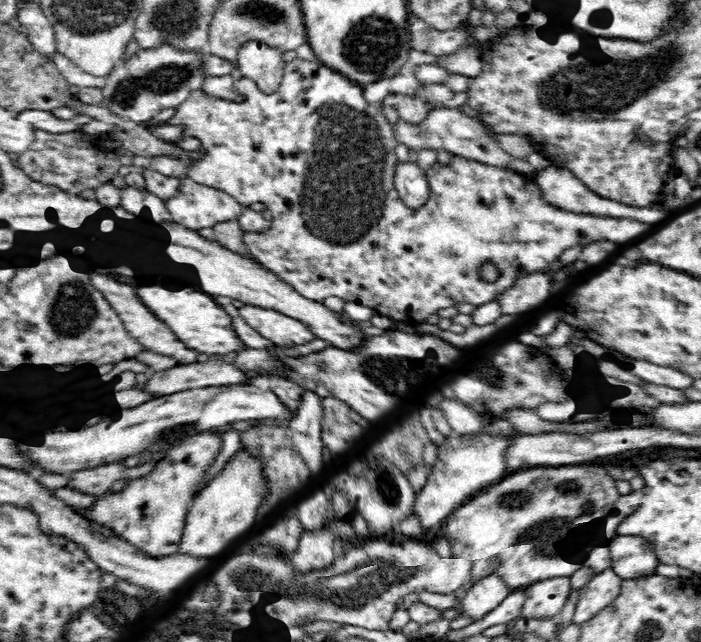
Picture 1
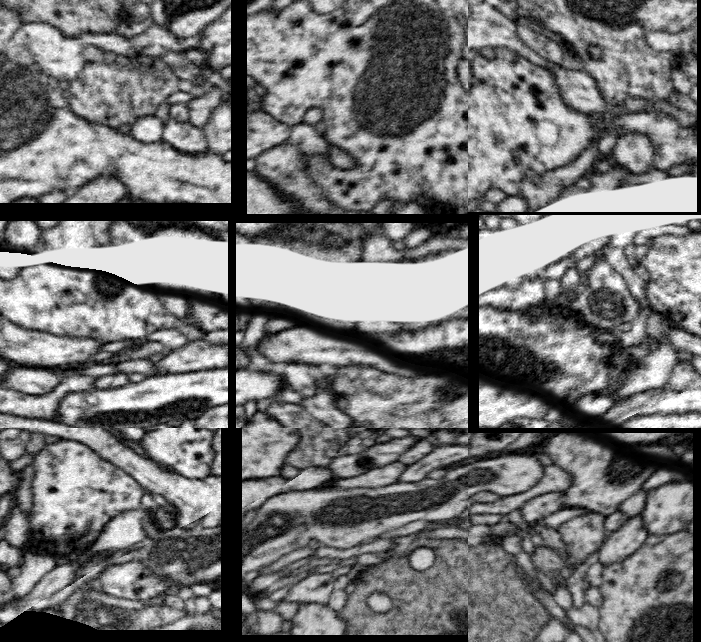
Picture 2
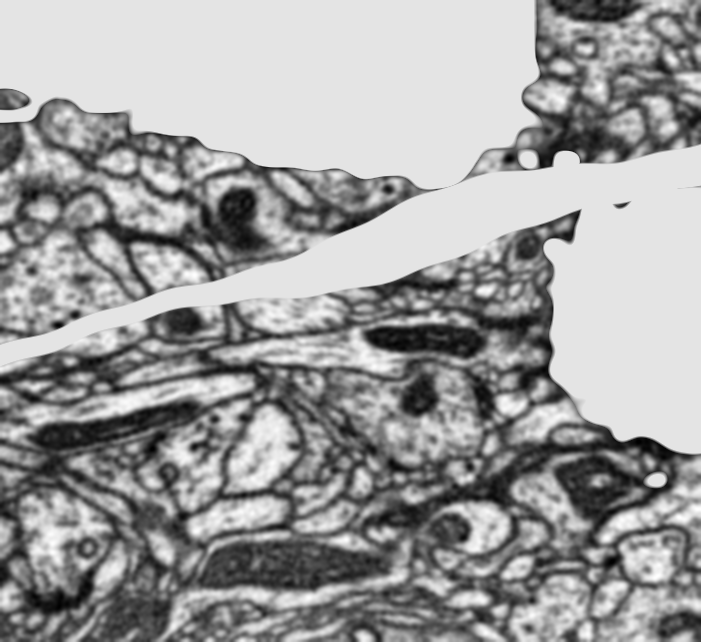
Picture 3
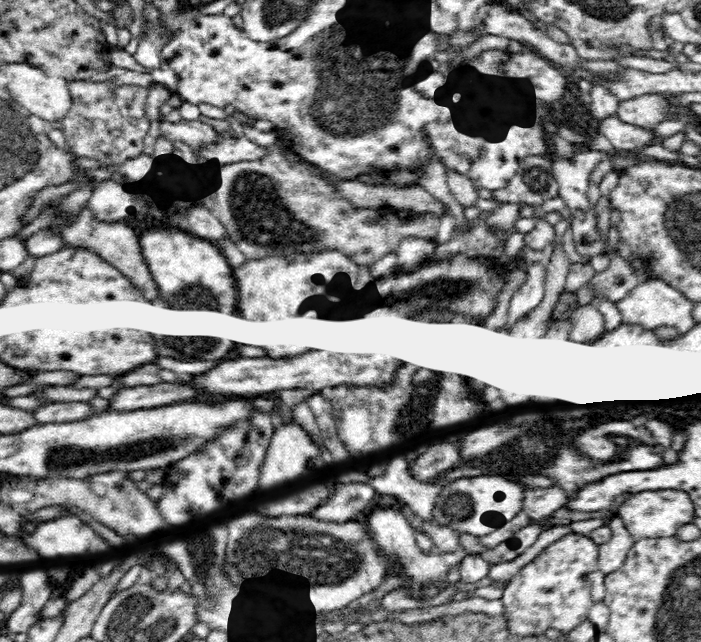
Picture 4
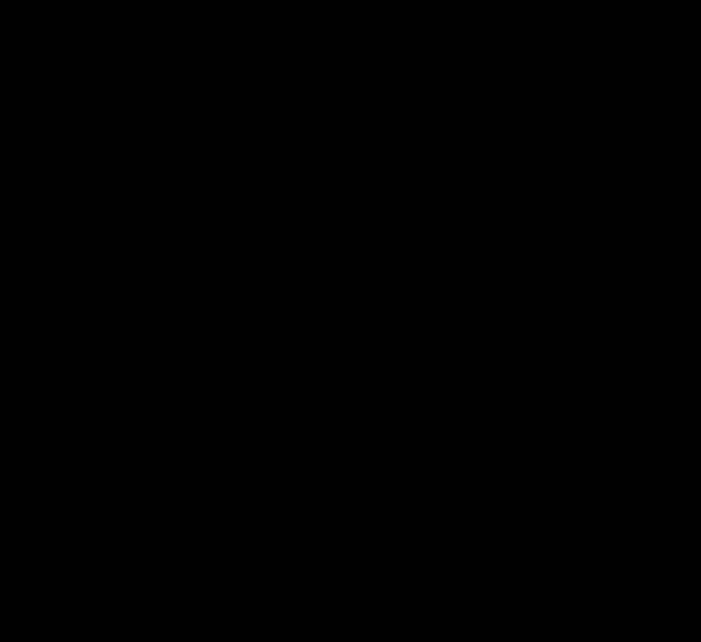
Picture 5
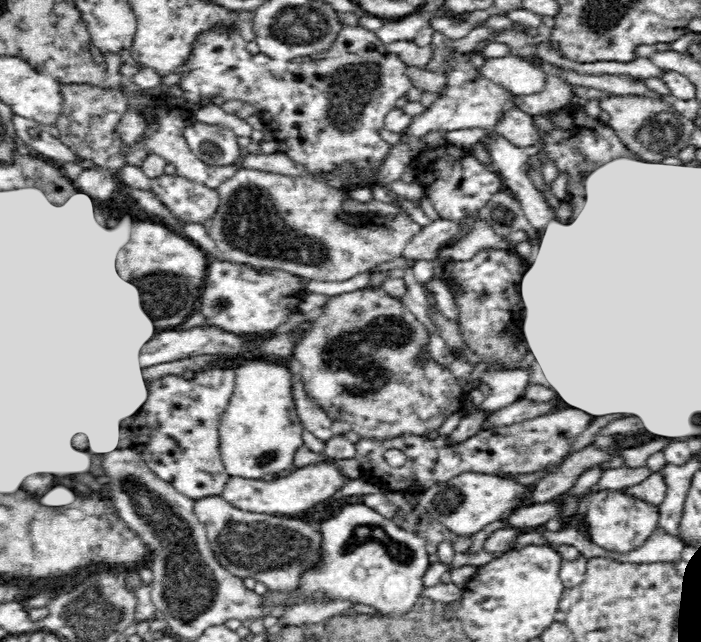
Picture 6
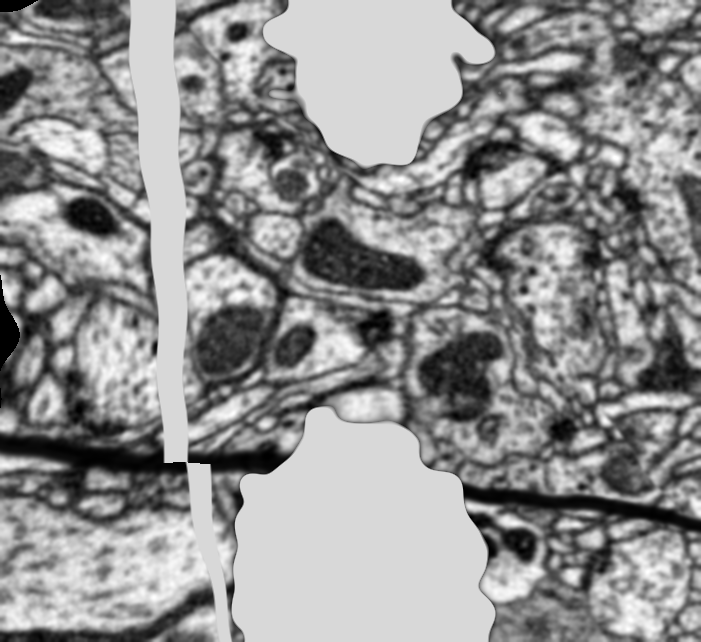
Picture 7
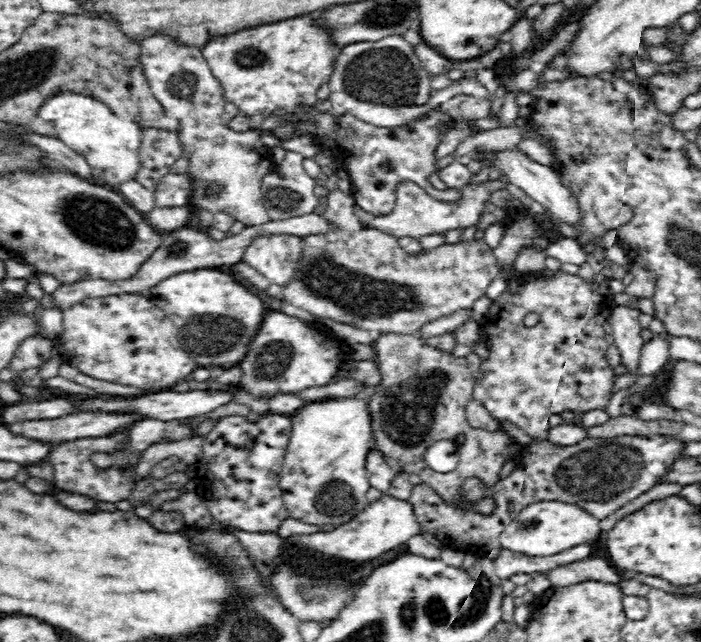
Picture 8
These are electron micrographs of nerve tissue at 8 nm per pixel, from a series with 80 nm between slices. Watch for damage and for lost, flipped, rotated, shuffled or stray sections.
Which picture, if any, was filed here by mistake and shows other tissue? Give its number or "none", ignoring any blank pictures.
none

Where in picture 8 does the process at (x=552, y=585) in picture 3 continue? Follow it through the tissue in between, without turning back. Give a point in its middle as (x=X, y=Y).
(x=572, y=631)

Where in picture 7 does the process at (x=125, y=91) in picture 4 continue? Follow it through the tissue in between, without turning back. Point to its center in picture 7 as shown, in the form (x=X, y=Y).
(x=133, y=152)

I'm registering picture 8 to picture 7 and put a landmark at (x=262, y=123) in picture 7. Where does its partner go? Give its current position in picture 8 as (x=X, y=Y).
(x=248, y=132)

